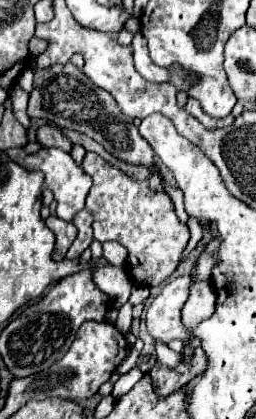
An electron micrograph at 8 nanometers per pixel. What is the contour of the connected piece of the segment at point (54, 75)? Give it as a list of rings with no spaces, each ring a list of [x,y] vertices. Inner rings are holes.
[[[73,63],[53,65],[49,69],[35,71],[35,89],[29,95],[27,113],[31,119],[45,119],[55,123],[57,127],[73,129],[77,133],[95,139],[109,153],[113,153],[115,157],[119,157],[129,165],[153,167],[151,145],[139,135],[137,127],[133,125],[133,119],[127,119],[127,115],[119,111],[115,99],[107,91],[91,83],[91,79],[87,79],[87,75],[81,69],[77,69]]]

